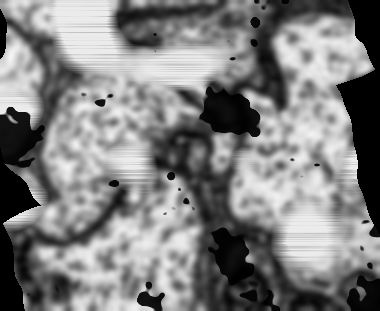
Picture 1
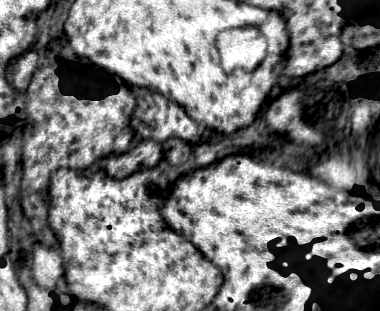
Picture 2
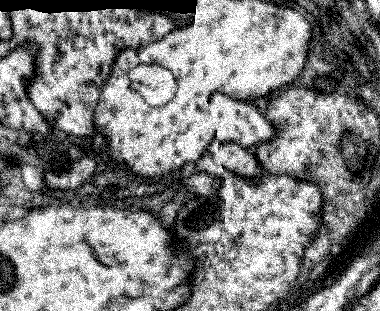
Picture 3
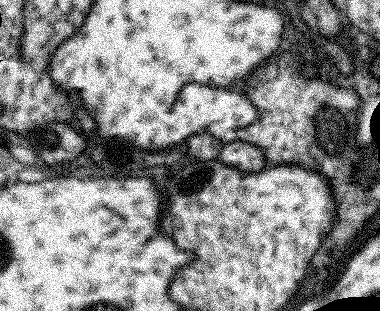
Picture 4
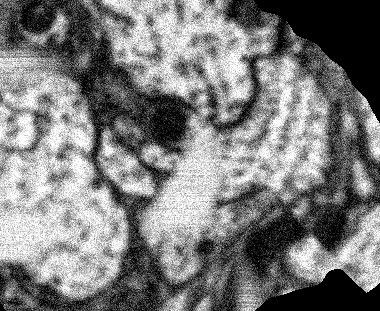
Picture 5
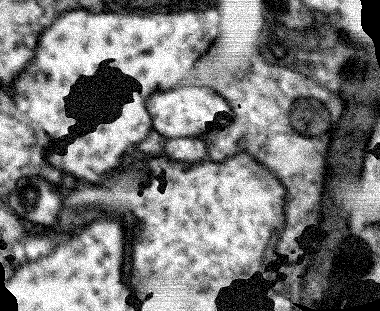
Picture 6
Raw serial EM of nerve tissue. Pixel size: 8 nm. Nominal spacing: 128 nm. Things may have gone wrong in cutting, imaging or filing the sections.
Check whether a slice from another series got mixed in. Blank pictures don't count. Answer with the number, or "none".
none

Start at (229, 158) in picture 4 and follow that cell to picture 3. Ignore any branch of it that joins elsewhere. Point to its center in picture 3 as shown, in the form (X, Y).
(236, 159)

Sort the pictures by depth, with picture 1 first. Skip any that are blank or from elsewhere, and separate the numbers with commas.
1, 2, 5, 3, 4, 6

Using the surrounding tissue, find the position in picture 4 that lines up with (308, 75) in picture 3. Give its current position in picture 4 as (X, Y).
(288, 57)

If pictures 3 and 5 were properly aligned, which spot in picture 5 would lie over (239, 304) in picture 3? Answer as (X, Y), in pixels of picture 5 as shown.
(312, 108)

